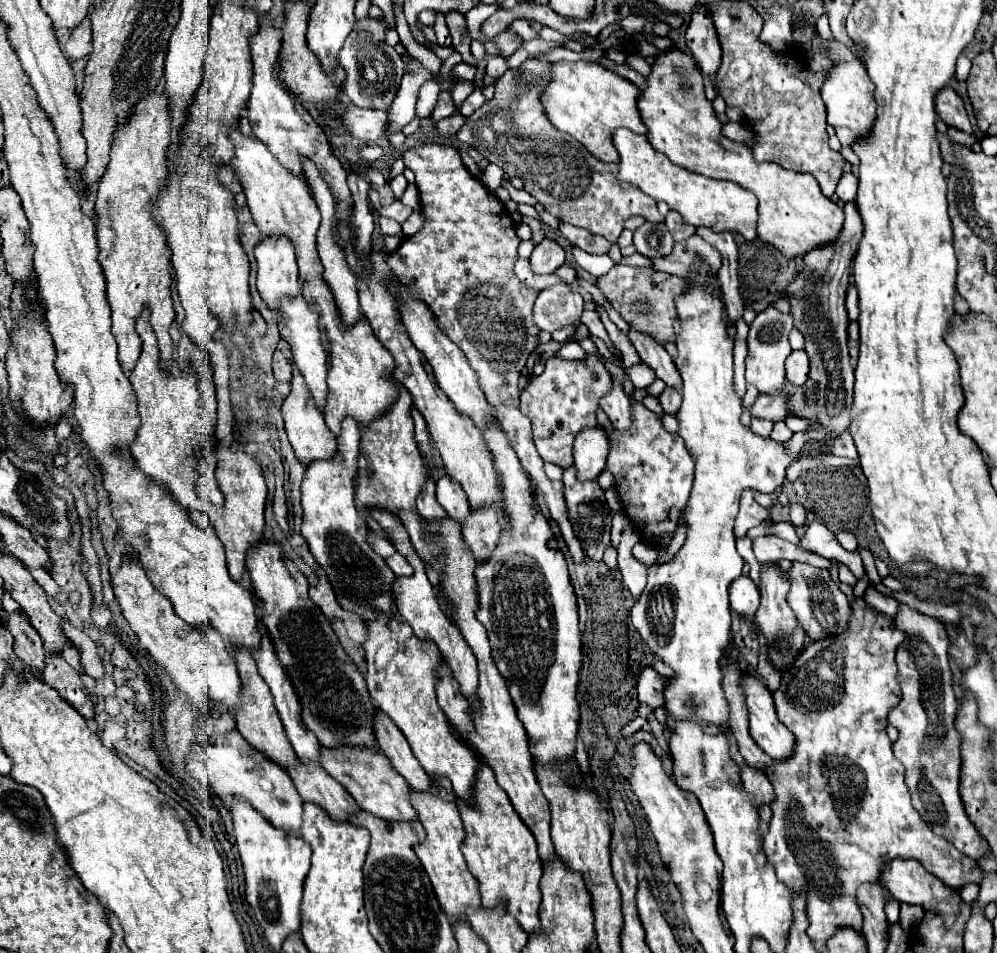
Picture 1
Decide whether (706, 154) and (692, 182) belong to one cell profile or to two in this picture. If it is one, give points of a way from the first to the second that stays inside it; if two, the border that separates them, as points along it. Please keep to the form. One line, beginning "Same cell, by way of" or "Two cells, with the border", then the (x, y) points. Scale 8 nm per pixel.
Two cells, with the border (663, 153), (669, 158), (671, 163), (676, 163), (689, 171), (700, 173), (711, 179), (736, 183)

